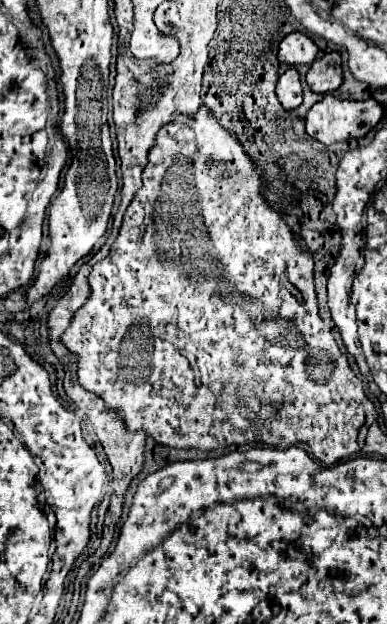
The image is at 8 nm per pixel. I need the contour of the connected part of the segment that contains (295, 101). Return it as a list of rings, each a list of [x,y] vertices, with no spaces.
[[[296,68],[286,70],[276,84],[276,96],[280,104],[286,110],[294,110],[302,104],[302,84],[300,84],[300,74]]]

